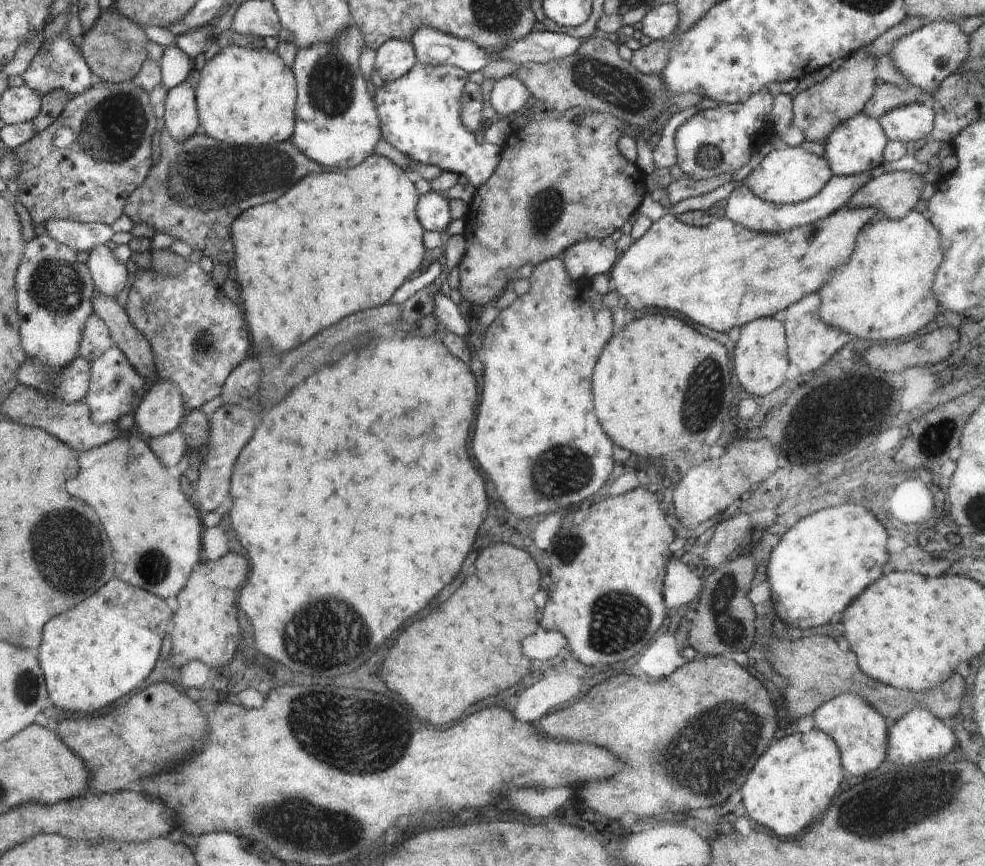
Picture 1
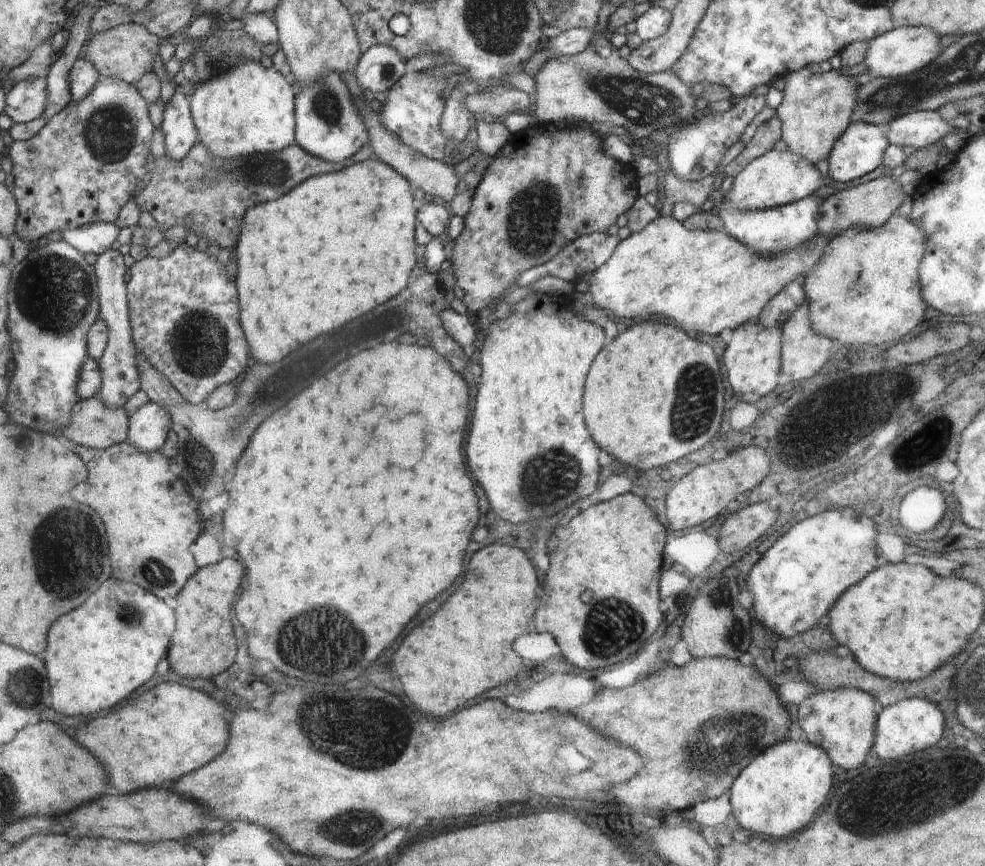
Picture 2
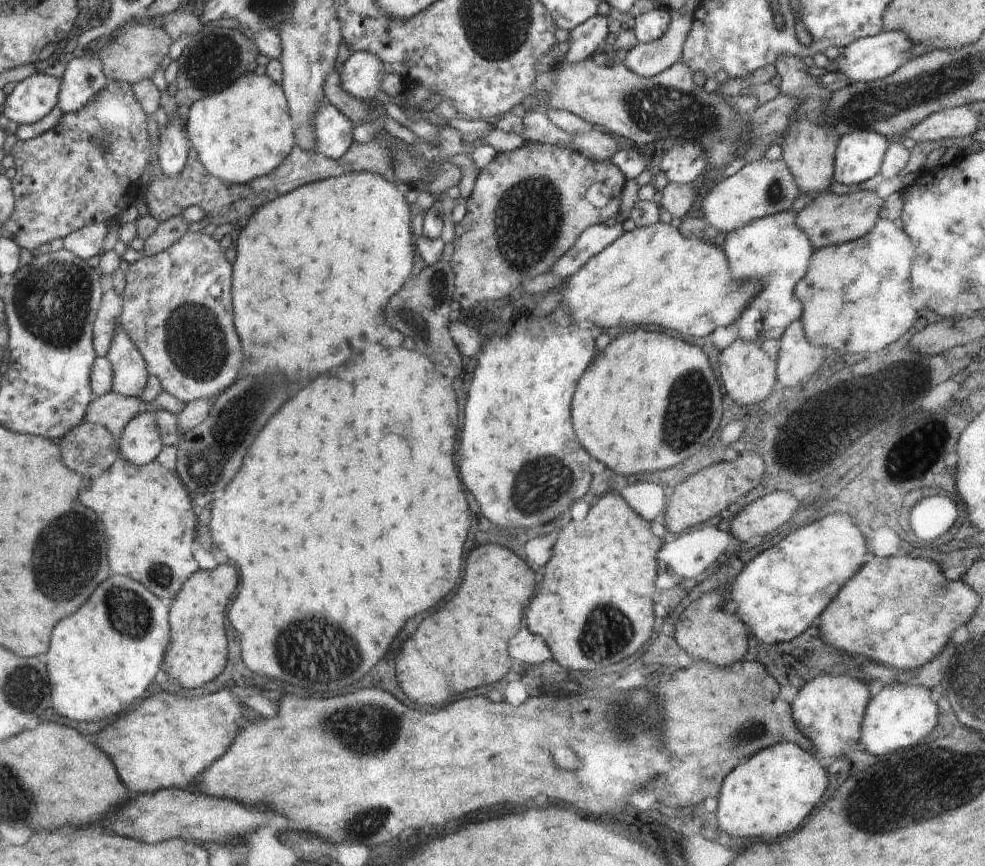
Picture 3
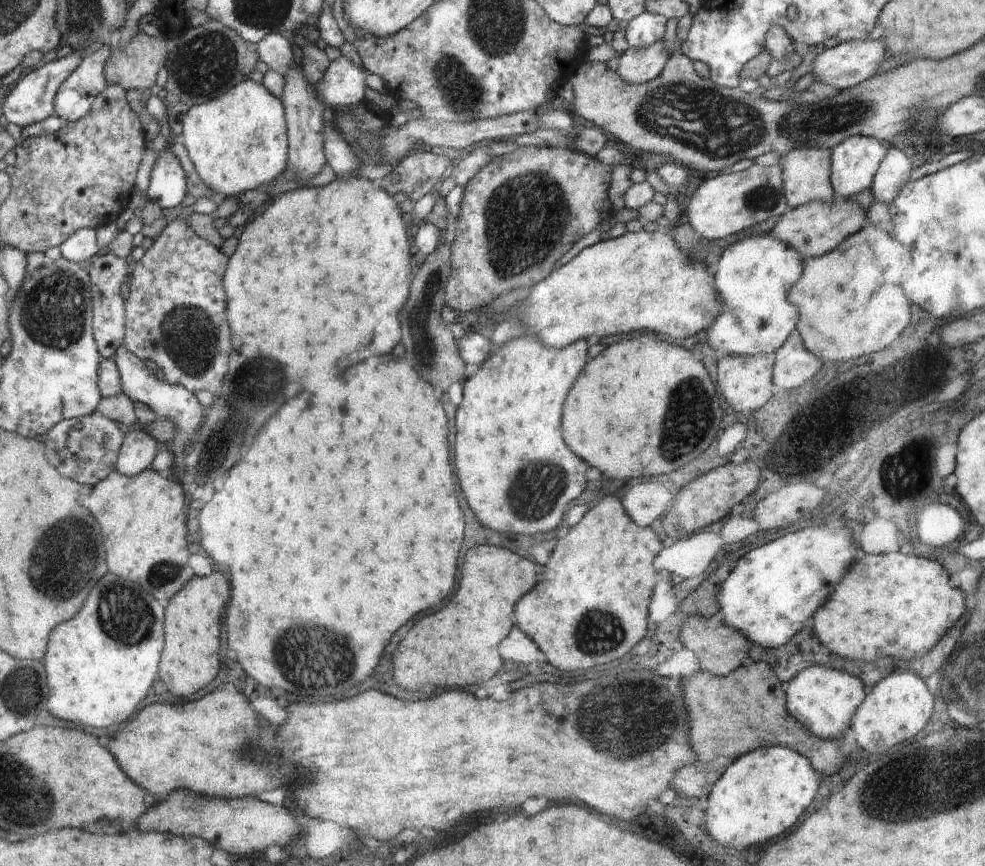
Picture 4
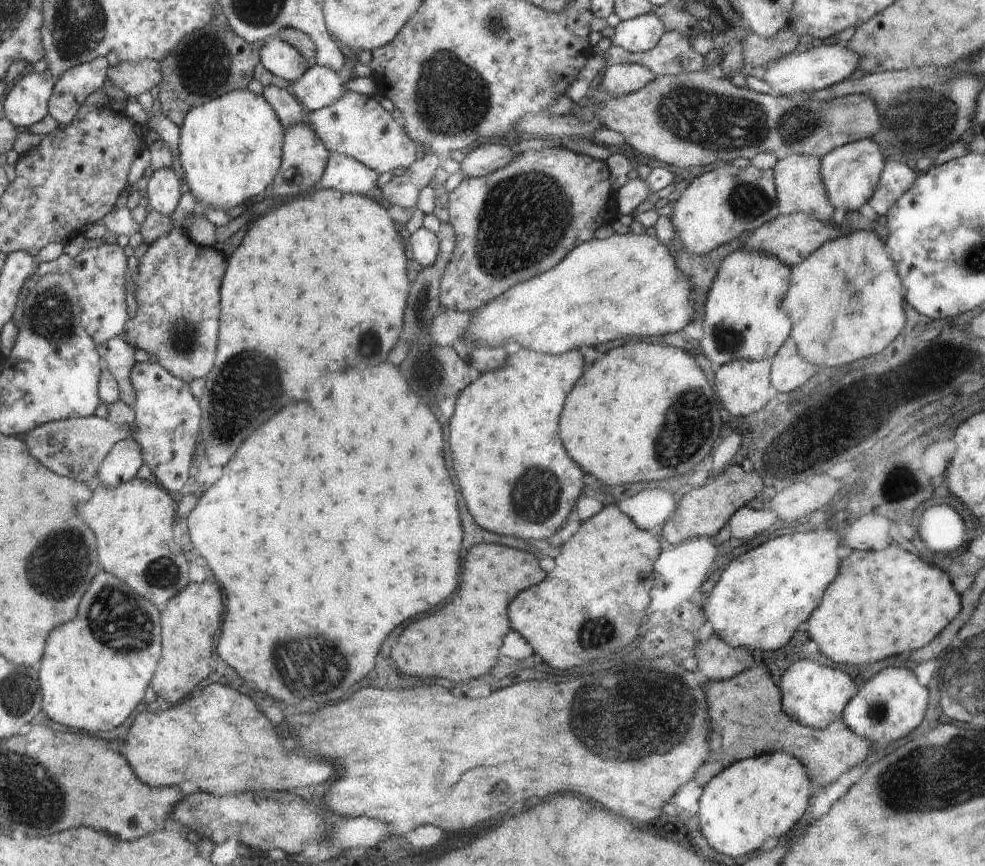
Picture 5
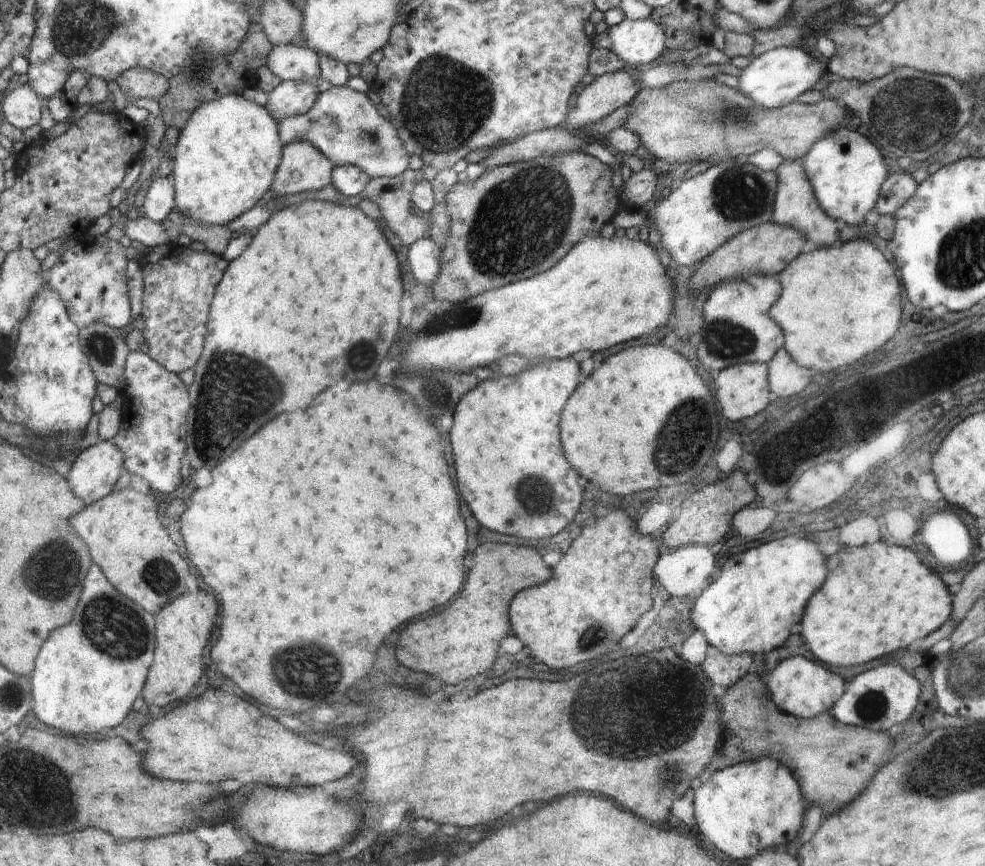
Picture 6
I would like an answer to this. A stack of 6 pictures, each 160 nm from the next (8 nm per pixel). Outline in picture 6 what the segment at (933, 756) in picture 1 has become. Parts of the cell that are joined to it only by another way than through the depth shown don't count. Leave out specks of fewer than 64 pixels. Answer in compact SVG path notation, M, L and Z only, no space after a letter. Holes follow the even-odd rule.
M881 664L853 678L829 714L841 723L871 731L898 730L906 720L915 716L914 708L920 694L920 683L905 668L896 664Z

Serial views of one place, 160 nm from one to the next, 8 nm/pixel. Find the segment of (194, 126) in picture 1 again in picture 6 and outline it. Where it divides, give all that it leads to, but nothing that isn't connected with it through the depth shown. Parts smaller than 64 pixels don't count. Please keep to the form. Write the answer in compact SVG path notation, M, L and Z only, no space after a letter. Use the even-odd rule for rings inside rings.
M169 176L156 177L150 184L142 208L141 216L161 223L175 208L175 187Z

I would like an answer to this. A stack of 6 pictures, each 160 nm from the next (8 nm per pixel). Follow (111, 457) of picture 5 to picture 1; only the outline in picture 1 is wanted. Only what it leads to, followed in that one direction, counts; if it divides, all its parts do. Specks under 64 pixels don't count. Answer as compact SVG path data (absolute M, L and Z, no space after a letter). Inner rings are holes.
M158 379L136 411L134 431L147 440L164 436L179 427L186 414L179 386Z

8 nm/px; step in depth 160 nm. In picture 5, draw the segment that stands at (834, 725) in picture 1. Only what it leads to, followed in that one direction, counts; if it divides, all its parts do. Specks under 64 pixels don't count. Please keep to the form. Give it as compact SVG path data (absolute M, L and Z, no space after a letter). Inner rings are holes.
M804 659L792 663L786 672L781 676L781 683L779 684L781 695L781 703L783 711L794 721L806 726L812 726L815 729L825 729L830 723L836 722L843 718L844 707L848 701L856 696L859 691L854 681L848 673L841 669L831 668L814 661Z

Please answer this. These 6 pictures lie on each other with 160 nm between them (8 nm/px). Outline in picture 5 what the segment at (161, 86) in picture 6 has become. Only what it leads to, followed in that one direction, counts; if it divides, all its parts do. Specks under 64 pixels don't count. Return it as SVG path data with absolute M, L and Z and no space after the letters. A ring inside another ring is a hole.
M150 58L136 62L121 62L107 71L108 80L130 97L140 96L146 90L150 91L152 86L156 86L162 80L162 76L160 64Z

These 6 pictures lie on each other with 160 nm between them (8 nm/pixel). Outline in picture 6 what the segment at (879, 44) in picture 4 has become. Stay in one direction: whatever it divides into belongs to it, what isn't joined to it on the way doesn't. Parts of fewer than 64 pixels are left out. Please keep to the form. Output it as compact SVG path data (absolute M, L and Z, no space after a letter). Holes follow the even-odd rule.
M799 46L776 47L757 56L750 66L743 69L736 89L753 103L775 109L796 101L800 94L814 89L816 82L826 71L828 68L820 61L820 57L813 57Z

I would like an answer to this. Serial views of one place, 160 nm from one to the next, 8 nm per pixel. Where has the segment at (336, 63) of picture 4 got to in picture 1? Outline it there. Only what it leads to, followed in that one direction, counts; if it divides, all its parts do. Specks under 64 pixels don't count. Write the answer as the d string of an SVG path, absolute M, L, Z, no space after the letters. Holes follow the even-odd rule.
M388 39L376 52L374 68L380 72L385 82L404 76L417 61L411 40Z

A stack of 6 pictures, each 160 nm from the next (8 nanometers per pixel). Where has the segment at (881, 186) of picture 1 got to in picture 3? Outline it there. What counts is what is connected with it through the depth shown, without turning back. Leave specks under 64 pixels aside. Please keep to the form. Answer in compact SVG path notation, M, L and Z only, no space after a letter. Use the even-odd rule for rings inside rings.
M858 189L839 196L824 190L797 214L796 224L807 232L814 250L842 244L860 238L873 229L879 219L882 203L876 191Z

